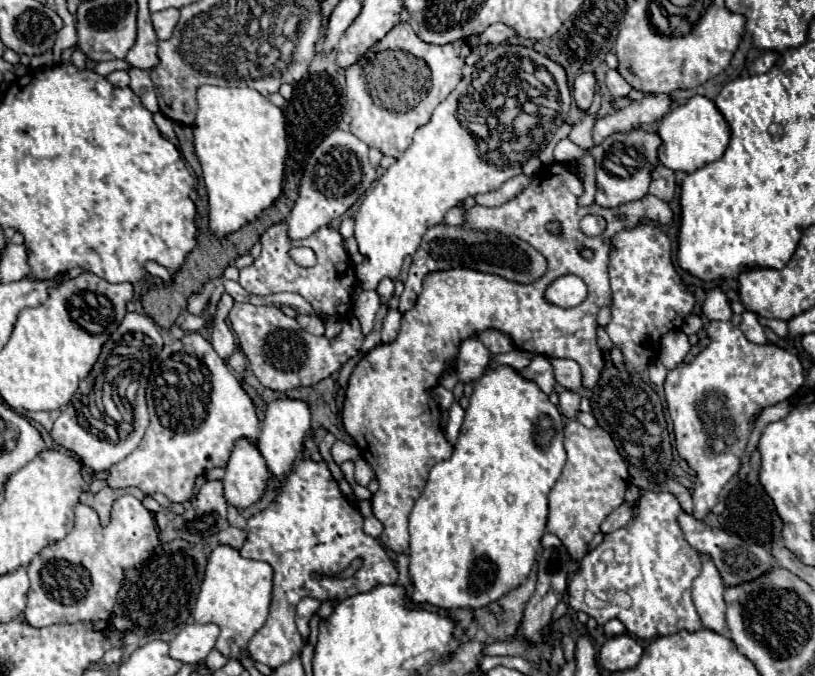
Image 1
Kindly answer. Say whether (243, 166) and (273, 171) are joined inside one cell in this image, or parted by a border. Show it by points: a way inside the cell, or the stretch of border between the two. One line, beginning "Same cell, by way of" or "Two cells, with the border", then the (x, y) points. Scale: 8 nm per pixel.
Same cell, by way of (265, 172)

